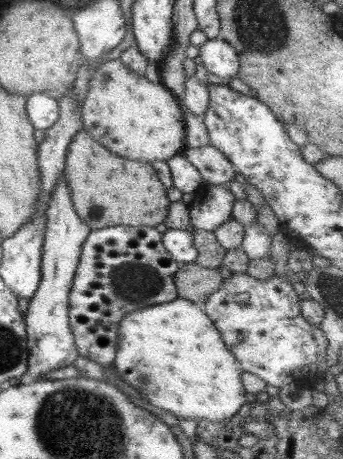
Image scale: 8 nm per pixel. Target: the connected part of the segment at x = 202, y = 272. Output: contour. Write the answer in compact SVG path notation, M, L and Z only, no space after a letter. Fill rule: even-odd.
M194 262L180 264L174 275L178 297L198 305L203 303L211 292L219 288L221 282L223 278L217 268L201 267Z

